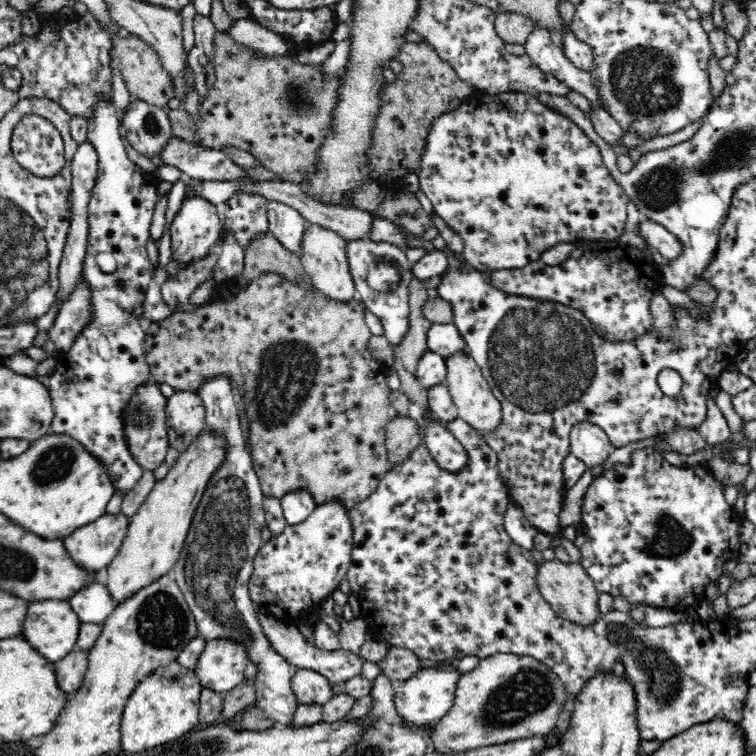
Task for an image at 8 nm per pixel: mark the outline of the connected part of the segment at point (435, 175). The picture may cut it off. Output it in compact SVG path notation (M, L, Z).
M477 90L466 103L458 105L449 114L434 118L430 132L428 132L428 138L426 138L426 150L420 162L421 168L418 172L420 189L432 203L435 214L462 237L464 241L463 256L469 269L489 272L498 269L522 268L530 262L536 262L541 258L543 252L562 242L618 240L624 230L624 224L626 224L628 195L616 183L616 180L612 179L609 170L603 164L599 147L586 136L586 133L575 122L527 93L509 91L492 95Z

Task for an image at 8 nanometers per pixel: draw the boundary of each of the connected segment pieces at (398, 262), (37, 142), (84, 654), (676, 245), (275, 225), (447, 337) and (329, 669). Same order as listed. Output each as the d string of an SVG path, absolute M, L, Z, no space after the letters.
M369 238L347 242L348 257L353 283L357 297L365 304L367 310L374 313L381 321L384 336L396 348L410 326L409 292L412 280L412 265L401 247L384 241L371 241Z
M30 114L22 118L13 130L10 148L18 164L35 176L58 176L64 168L62 135L46 118Z
M76 648L66 658L54 664L54 672L58 676L60 688L70 692L70 695L82 686L88 667L88 657L88 651Z
M640 218L638 234L652 250L660 252L664 258L674 260L682 252L682 241L678 241L666 227L648 218Z
M266 200L266 202L268 203L268 232L272 233L284 245L284 248L292 250L299 257L302 235L308 224L307 220L298 209L287 204L270 200Z
M453 323L431 324L426 336L426 344L430 351L448 357L460 354L466 349L465 342L461 338L459 330Z
M258 607L256 609L258 620L260 621L264 634L268 637L268 640L270 640L272 647L288 661L288 664L290 664L294 670L315 670L324 675L332 685L344 684L351 678L362 674L360 671L362 670L362 660L360 660L359 655L354 655L342 649L332 651L319 650L304 638L300 631L298 631L296 624L288 625L276 617L272 617L264 610Z

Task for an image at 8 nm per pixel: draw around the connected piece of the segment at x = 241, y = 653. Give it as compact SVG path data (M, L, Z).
M218 637L207 641L194 671L202 688L226 694L245 679L244 669L251 661L249 657L244 645Z

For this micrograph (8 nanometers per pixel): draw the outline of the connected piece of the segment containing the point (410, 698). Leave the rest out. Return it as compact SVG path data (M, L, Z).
M446 660L446 664L440 664L439 667L422 668L408 680L394 679L392 688L395 709L407 723L414 726L424 736L428 728L435 727L450 710L454 702L456 685L461 676L462 673L457 671L451 660Z

